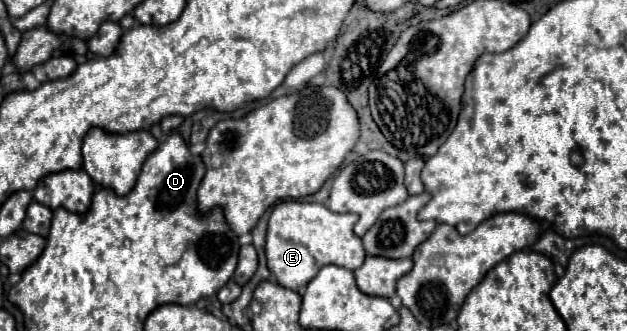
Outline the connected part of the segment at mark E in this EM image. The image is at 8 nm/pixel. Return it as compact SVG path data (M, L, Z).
M283 200L269 218L267 228L267 266L275 274L277 282L289 290L305 288L325 264L337 264L347 270L357 270L365 260L365 248L361 238L353 232L359 216L347 212L337 214L317 202Z

